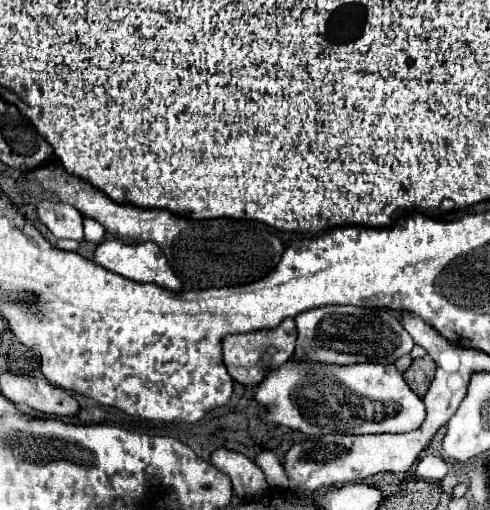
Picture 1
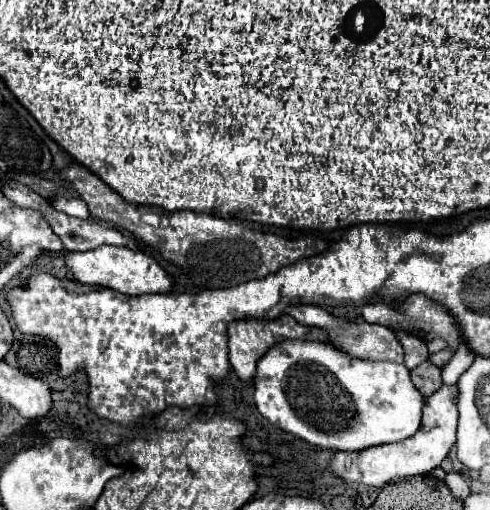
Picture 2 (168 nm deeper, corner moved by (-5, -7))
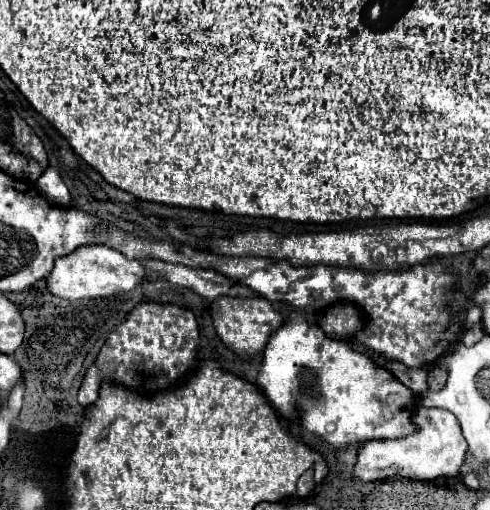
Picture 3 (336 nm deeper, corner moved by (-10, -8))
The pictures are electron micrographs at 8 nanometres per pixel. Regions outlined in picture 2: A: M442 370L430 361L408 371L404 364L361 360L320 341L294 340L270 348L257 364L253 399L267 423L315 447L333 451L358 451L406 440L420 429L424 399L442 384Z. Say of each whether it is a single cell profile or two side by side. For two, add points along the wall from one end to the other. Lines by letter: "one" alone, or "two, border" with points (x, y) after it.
A: two, border (410, 371), (409, 376), (413, 385), (424, 398)

